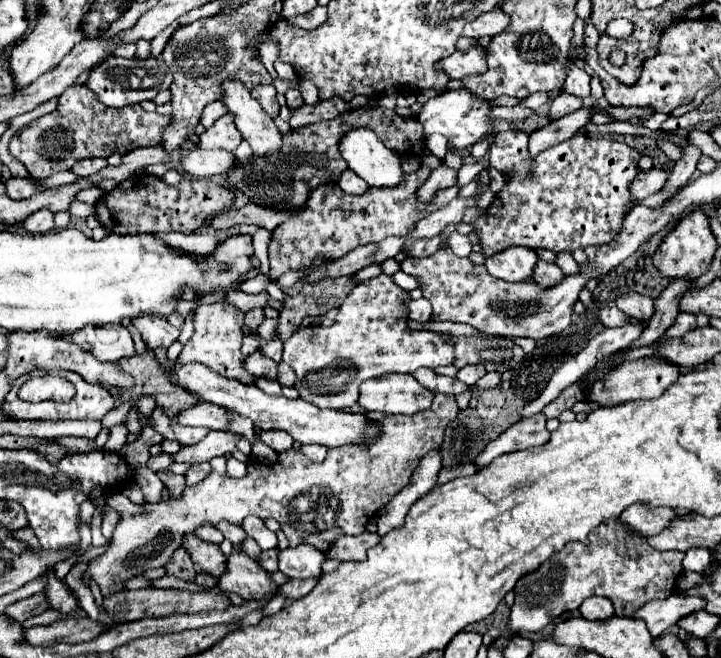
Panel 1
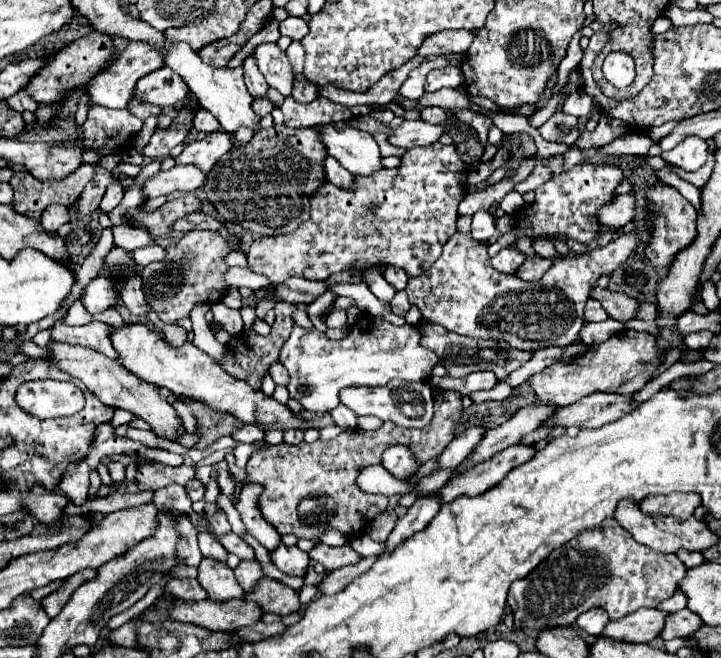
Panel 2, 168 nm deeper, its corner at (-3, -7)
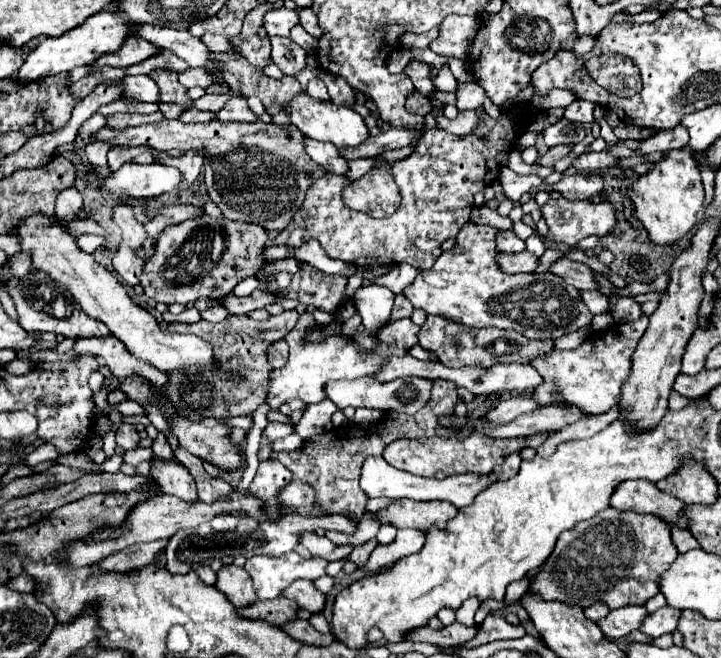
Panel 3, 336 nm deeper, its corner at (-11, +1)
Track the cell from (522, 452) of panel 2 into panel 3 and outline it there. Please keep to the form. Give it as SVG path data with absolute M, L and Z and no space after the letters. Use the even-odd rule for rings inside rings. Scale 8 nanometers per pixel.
M511 454L503 466L495 468L495 474L491 474L491 478L475 478L475 474L459 474L455 478L445 478L445 480L433 480L433 478L419 478L413 474L407 474L403 470L395 470L391 464L387 464L387 460L383 456L369 456L361 468L361 488L369 498L391 498L391 500L399 500L399 498L411 498L411 500L449 500L451 504L455 504L457 508L463 508L467 504L473 502L473 498L485 490L487 486L491 486L495 480L509 480L519 472L521 466L521 456L519 454Z

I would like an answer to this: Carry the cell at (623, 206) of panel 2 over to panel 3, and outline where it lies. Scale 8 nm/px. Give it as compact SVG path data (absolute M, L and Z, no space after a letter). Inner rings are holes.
M551 198L543 206L543 218L549 226L549 242L573 246L587 236L603 236L615 226L615 210L609 202L593 204L589 200L571 202Z

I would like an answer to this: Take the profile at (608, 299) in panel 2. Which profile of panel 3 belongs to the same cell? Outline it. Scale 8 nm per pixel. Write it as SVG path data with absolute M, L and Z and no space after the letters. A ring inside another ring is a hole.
M569 258L555 260L547 272L563 278L567 284L575 286L577 290L593 290L595 288L595 280L593 280L595 272L589 266L573 262Z

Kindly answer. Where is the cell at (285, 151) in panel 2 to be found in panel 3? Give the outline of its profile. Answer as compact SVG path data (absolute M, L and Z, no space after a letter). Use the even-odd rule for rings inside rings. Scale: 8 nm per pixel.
M213 118L207 124L183 124L179 120L161 120L153 124L143 124L135 128L125 128L125 130L113 130L109 126L103 126L95 134L95 142L109 142L113 146L149 146L153 150L195 150L203 152L205 158L205 184L207 184L207 194L211 200L219 206L225 218L229 220L245 220L251 224L259 224L265 230L275 230L281 232L285 230L293 214L301 208L305 200L307 188L327 172L323 166L313 162L307 152L303 150L303 134L295 130L295 126L275 126L275 124L265 124L265 122L219 122Z

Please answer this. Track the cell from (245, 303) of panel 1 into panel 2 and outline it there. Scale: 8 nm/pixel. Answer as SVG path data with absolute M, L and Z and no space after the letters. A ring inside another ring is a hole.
M215 302L211 306L211 310L215 314L215 324L219 324L229 334L239 334L239 330L241 330L241 314L239 314L239 310L227 308L223 302Z

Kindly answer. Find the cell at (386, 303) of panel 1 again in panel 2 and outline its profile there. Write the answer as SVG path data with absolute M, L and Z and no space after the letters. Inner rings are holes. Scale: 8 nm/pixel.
M363 312L361 318L349 328L349 334L341 340L331 340L327 338L327 334L319 332L319 330L303 330L299 326L293 328L291 338L285 342L281 354L279 354L279 362L287 368L291 382L287 384L287 390L291 394L291 398L295 398L297 402L303 404L305 410L309 412L331 412L333 408L337 408L341 404L339 400L339 392L347 386L385 386L391 380L407 380L407 382L419 382L419 380L429 380L431 378L431 370L439 364L437 354L433 354L433 350L421 346L421 334L415 326L393 326L391 322L387 322L381 316L373 316Z

